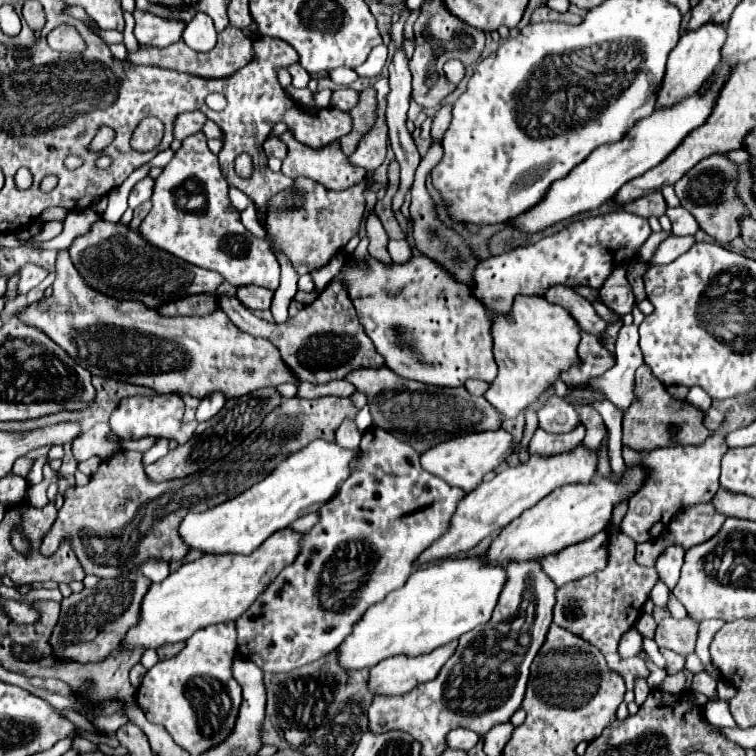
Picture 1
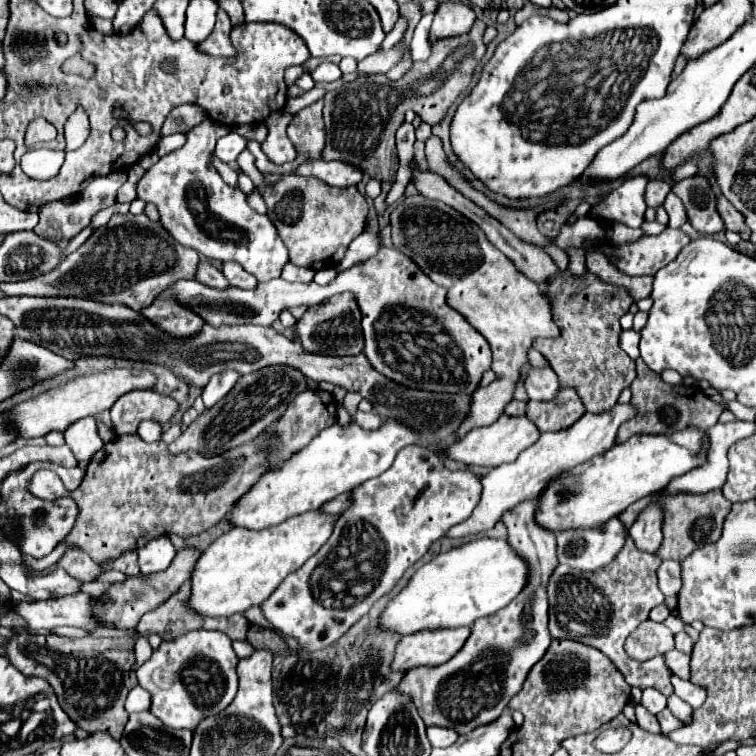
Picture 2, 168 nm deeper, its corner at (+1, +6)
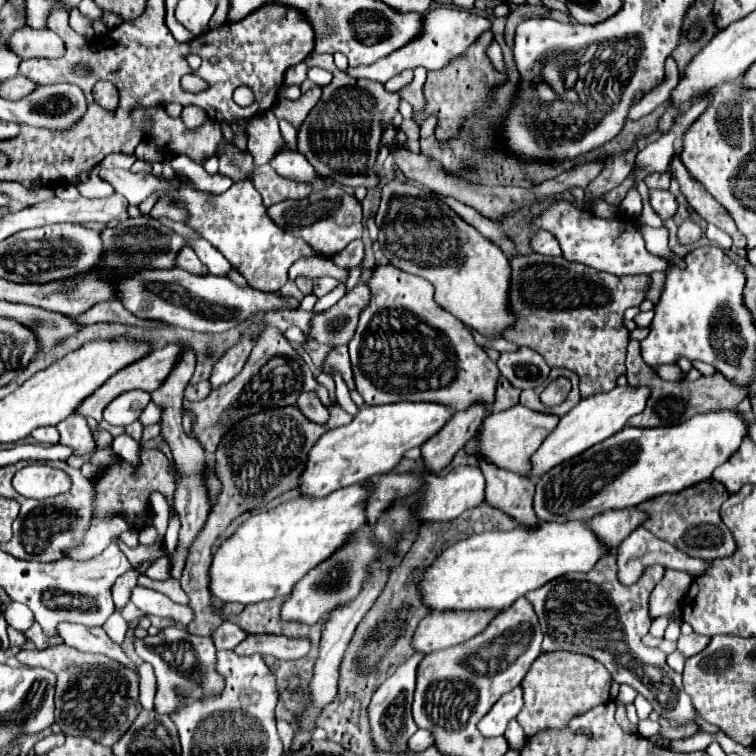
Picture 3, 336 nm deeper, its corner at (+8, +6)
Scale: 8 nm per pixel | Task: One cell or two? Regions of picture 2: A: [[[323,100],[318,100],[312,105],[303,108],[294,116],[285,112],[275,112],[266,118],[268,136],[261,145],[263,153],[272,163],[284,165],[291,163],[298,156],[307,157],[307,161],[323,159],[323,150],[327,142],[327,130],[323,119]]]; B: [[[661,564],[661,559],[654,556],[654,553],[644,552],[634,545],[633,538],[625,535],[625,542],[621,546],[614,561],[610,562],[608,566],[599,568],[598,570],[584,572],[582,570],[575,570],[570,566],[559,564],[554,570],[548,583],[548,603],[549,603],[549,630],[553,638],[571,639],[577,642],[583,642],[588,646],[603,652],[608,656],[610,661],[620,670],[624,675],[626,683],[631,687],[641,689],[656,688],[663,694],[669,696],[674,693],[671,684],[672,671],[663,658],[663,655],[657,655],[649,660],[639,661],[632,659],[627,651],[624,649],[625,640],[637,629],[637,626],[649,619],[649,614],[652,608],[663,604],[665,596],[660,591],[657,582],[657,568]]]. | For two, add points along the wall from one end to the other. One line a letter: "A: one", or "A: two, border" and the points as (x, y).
A: two, border (291, 116), (286, 127), (286, 134), (298, 155)
B: one

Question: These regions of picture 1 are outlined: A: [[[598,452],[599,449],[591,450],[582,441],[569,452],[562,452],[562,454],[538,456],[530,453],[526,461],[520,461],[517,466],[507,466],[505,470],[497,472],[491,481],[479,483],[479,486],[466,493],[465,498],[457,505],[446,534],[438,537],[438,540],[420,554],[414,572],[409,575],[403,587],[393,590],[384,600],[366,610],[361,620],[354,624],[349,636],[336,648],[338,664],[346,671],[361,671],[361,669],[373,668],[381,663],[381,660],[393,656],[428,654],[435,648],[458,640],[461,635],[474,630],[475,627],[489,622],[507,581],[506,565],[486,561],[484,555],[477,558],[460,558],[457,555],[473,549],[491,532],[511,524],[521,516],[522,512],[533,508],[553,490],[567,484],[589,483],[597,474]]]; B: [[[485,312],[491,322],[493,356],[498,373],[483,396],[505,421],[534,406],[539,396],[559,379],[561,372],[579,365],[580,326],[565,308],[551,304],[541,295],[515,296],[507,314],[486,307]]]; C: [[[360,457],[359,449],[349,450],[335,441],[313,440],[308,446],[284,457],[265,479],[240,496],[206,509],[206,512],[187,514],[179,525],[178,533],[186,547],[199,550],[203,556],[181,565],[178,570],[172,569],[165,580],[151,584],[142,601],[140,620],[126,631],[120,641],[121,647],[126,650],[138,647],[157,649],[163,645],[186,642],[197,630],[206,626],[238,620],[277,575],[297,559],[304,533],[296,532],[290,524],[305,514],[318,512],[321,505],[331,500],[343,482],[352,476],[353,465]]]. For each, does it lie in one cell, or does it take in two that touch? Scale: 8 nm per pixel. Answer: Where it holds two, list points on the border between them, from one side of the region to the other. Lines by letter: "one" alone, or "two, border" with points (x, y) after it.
A: two, border (456, 556), (440, 558), (415, 567)
B: one
C: two, border (289, 527), (273, 532), (247, 554), (203, 553)

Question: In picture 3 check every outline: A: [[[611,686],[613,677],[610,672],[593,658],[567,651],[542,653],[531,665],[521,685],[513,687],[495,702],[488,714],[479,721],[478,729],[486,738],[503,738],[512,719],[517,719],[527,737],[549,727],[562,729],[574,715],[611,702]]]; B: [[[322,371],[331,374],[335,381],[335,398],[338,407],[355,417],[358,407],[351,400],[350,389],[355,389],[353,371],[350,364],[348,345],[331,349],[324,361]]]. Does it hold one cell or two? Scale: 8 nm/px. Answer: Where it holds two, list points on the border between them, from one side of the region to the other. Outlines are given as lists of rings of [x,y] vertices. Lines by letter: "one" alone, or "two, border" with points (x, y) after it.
A: two, border (520, 685), (522, 688), (523, 704), (516, 718)
B: two, border (331, 373), (330, 370), (334, 367), (340, 373), (349, 389)

